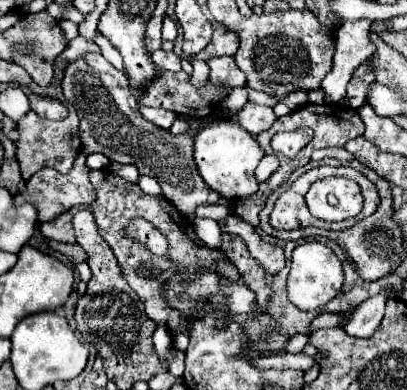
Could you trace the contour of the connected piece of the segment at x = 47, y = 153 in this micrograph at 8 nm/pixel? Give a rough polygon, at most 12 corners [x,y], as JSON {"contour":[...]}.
{"contour":[[53,77],[40,95],[68,110],[62,121],[28,111],[18,123],[22,179],[50,167],[68,173],[76,155],[78,115]]}

